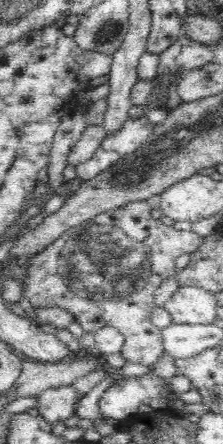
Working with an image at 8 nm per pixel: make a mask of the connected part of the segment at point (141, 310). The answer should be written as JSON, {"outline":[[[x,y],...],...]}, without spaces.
{"outline":[[[135,201],[113,208],[93,219],[69,228],[41,253],[29,259],[29,273],[24,296],[32,307],[61,307],[67,309],[85,332],[95,334],[100,328],[112,326],[124,336],[120,351],[126,361],[152,366],[163,355],[162,330],[153,325],[150,312],[155,308],[155,289],[168,277],[175,276],[177,257],[199,249],[204,237],[192,230],[175,230],[151,216],[147,201]]]}

